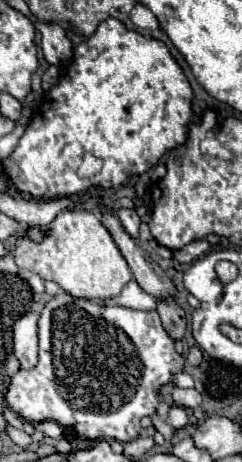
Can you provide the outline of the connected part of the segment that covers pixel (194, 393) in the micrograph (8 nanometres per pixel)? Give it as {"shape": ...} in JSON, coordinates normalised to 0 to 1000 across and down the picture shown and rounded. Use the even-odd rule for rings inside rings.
{"shape":[[[719,840],[711,861],[736,879],[760,879],[760,883],[810,883],[835,870],[818,844],[769,844],[769,840]]]}

